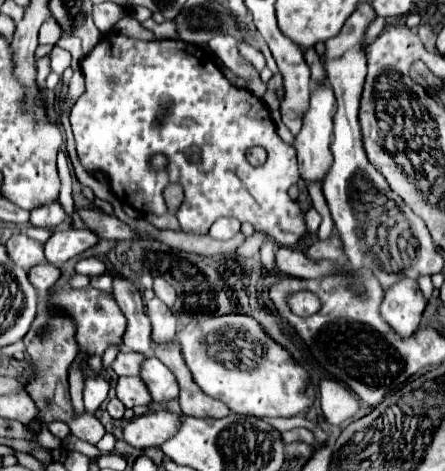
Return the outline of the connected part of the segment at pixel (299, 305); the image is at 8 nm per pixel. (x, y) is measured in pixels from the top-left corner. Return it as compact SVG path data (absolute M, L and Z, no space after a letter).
M294 291L288 295L288 307L298 317L310 317L322 307L322 303L312 291Z

